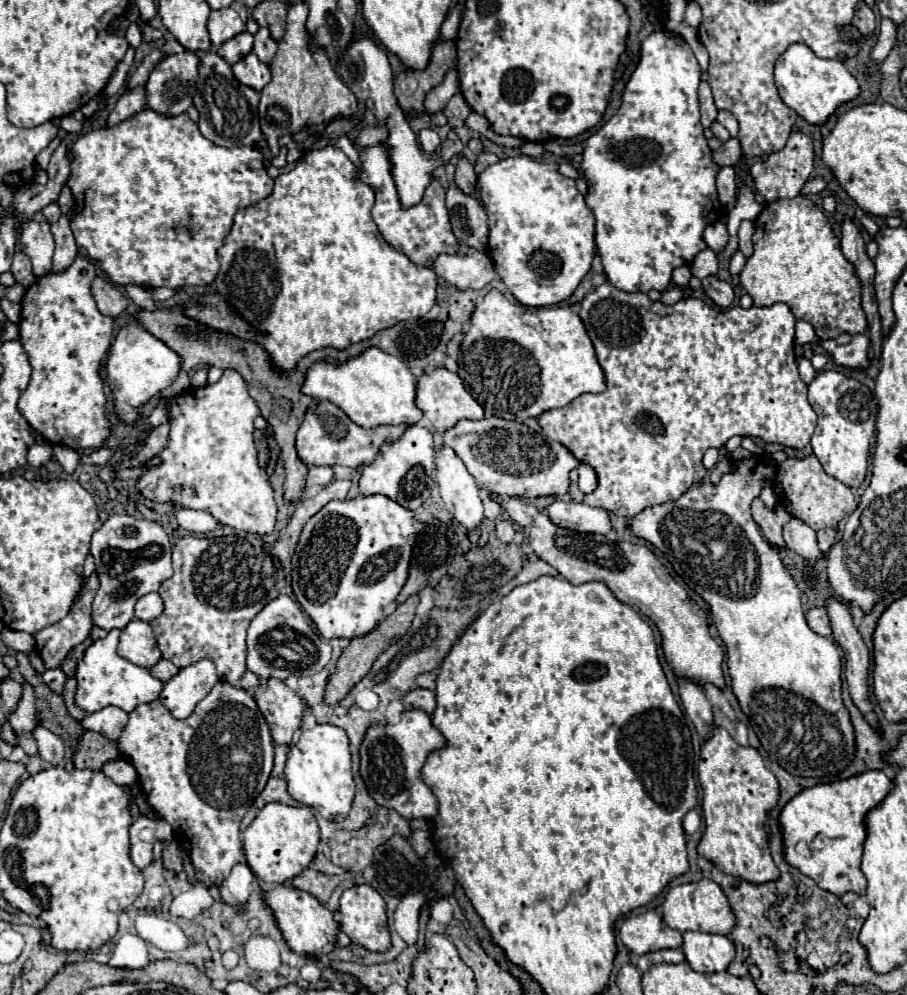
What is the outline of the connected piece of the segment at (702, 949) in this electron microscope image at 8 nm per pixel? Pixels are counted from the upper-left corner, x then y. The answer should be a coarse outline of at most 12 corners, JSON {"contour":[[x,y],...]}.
{"contour":[[685,932],[681,952],[695,972],[723,972],[731,938]]}

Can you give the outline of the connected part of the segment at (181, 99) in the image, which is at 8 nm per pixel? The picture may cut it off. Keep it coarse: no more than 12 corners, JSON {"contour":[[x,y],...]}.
{"contour":[[165,56],[145,84],[147,108],[183,114],[193,104],[199,56]]}

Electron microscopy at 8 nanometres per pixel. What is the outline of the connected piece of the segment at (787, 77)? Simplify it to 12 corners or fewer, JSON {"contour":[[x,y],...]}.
{"contour":[[791,44],[775,64],[781,100],[825,124],[859,84],[841,60]]}

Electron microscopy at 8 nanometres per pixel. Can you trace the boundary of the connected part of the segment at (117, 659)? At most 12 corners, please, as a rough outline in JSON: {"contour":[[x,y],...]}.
{"contour":[[121,630],[77,664],[75,702],[87,712],[161,694],[161,680],[117,654]]}

